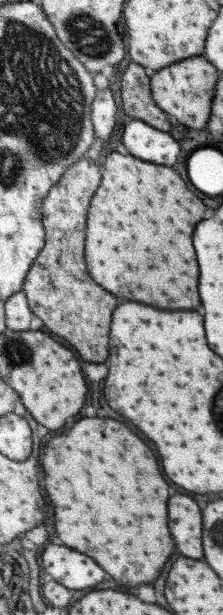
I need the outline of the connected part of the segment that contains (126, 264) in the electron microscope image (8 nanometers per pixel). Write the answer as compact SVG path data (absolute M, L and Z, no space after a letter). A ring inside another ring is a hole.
M110 153L104 159L100 187L92 195L92 211L88 211L88 267L92 267L92 279L116 297L148 303L150 307L196 307L198 265L190 237L200 219L204 219L202 201L188 191L186 183L170 167L144 163L132 155ZM134 271L136 277L138 273L144 277L140 281L152 283L108 283L134 281L126 279Z

